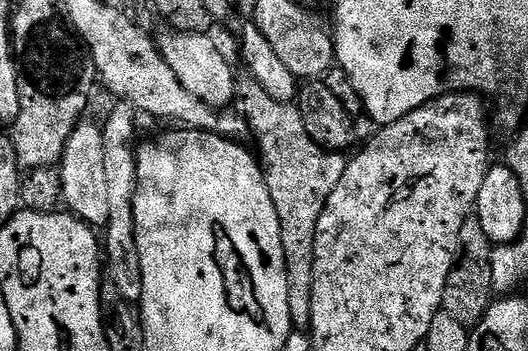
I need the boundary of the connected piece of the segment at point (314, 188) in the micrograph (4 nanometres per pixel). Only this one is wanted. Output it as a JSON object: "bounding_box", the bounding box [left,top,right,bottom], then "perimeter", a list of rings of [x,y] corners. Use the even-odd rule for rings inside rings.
{"bounding_box":[235,70,348,330],"perimeter":[[[246,70],[240,71],[235,78],[235,98],[237,111],[245,118],[250,139],[255,139],[259,147],[263,177],[269,186],[269,198],[273,198],[273,206],[277,210],[277,218],[281,222],[281,250],[285,250],[285,270],[289,282],[289,314],[291,323],[296,329],[307,330],[311,326],[311,307],[313,306],[313,258],[315,257],[315,239],[317,238],[317,222],[321,218],[321,210],[325,210],[325,202],[329,202],[329,194],[341,182],[341,174],[345,174],[348,157],[341,152],[328,152],[305,130],[305,122],[301,122],[301,114],[294,103],[277,102],[257,86],[257,82]]]}

